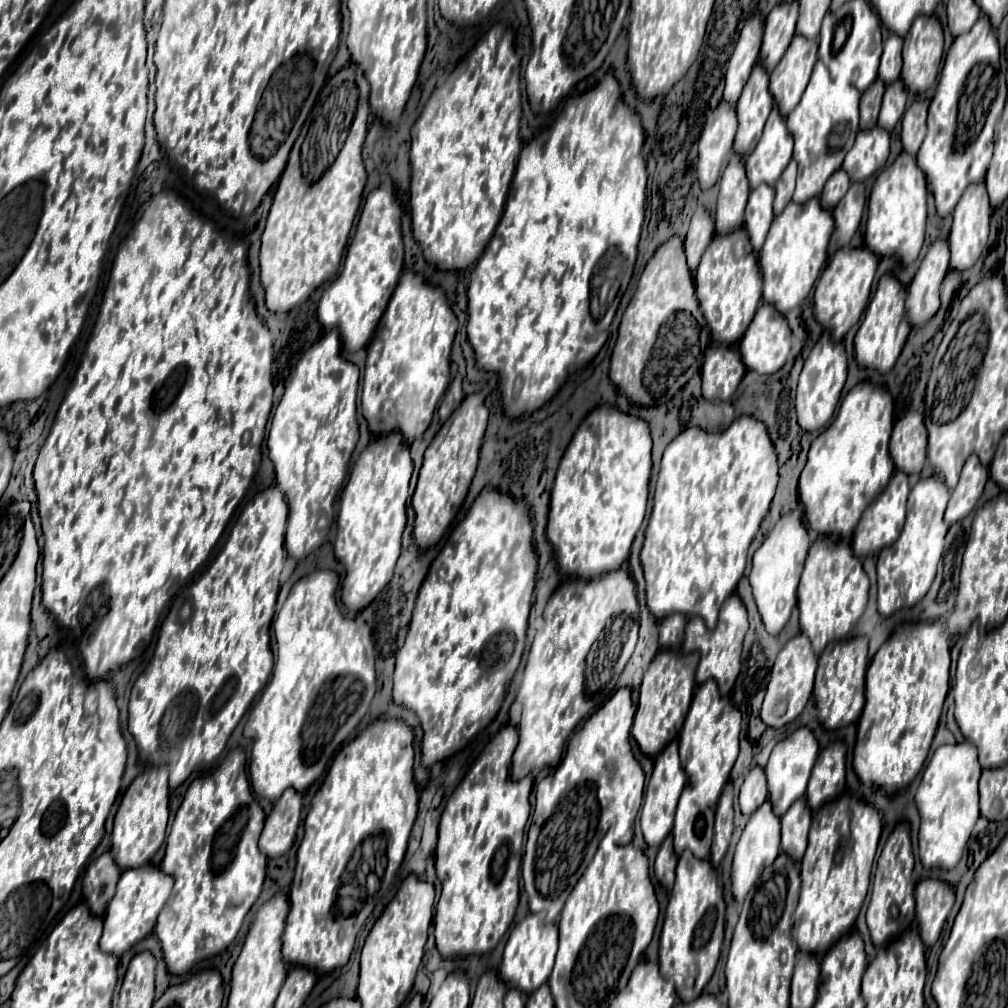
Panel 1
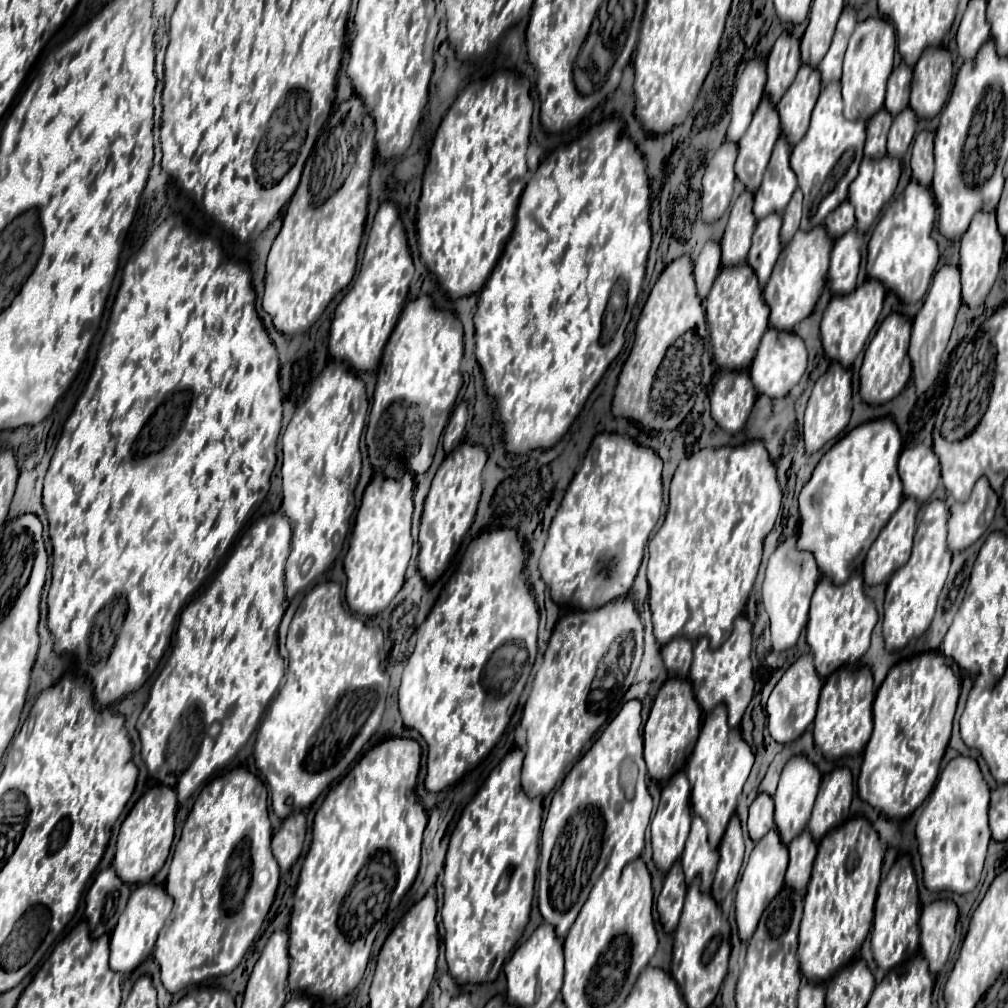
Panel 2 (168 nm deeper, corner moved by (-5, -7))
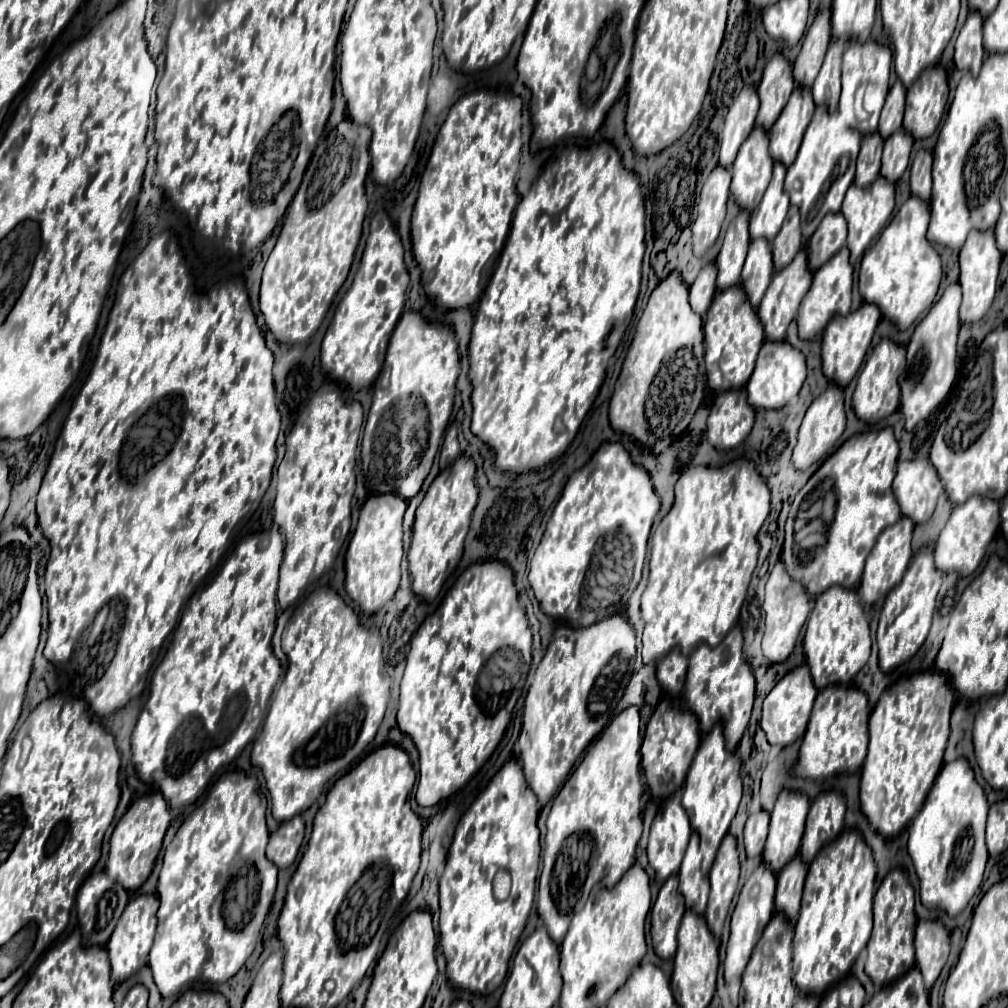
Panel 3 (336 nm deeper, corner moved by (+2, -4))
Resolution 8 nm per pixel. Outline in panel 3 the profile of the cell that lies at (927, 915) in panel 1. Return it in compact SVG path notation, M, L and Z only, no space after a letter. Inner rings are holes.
M920 921L916 927L916 965L926 989L932 989L950 953L950 933L940 921Z

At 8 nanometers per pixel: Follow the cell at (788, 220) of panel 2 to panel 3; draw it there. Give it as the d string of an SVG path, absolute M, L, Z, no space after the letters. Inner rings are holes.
M790 207L788 217L772 241L772 257L774 257L774 271L786 267L794 255L802 249L802 231L800 231L800 215L796 207Z

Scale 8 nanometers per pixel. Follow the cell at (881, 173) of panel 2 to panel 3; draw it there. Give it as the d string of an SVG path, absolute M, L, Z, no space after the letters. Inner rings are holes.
M878 177L872 187L860 189L850 185L844 205L842 205L842 215L848 221L848 249L850 249L850 261L854 263L864 255L864 251L870 247L870 243L880 235L880 231L886 227L894 211L894 185L886 183L886 179Z

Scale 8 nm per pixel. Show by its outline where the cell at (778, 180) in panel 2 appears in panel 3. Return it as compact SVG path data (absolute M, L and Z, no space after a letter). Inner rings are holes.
M774 163L772 181L764 193L762 203L750 215L750 239L768 239L774 241L788 213L788 195L784 191L784 175L786 167L782 163Z

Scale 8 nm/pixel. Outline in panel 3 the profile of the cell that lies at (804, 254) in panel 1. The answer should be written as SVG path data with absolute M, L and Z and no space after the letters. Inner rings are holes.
M804 249L794 257L794 261L788 267L774 273L772 283L770 283L762 303L758 307L758 317L760 317L762 325L764 325L764 333L766 333L768 341L784 341L786 329L792 323L792 319L796 317L798 305L800 305L802 297L808 293L810 283L812 283L812 273L808 269L808 255L806 255Z

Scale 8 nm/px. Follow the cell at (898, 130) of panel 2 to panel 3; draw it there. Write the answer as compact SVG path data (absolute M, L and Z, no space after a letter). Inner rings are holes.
M898 131L890 139L886 139L880 175L884 179L888 179L890 183L898 183L898 179L904 175L904 171L910 163L912 143L914 143L914 139L906 131Z

